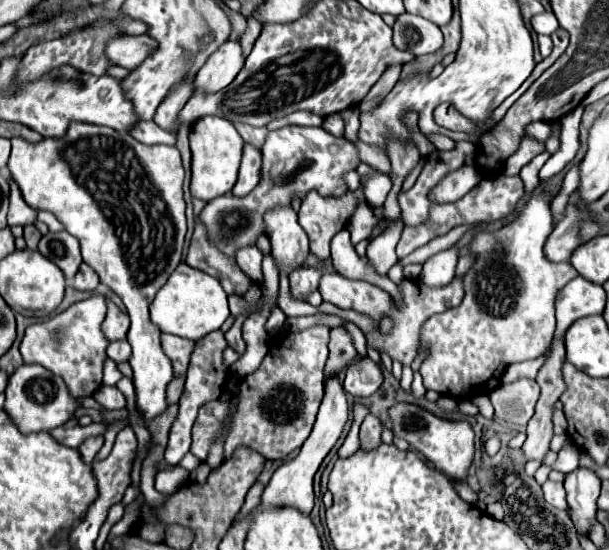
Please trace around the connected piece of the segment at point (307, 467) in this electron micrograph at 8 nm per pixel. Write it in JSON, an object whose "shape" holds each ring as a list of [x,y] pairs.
{"shape":[[[339,375],[335,377],[329,377],[327,383],[325,383],[325,397],[323,397],[323,403],[319,407],[319,413],[317,413],[317,421],[313,425],[313,431],[311,435],[307,437],[307,441],[303,443],[299,455],[295,459],[289,459],[285,461],[271,477],[269,485],[265,487],[263,495],[261,495],[261,505],[289,505],[289,507],[297,507],[299,511],[305,511],[305,513],[311,513],[313,509],[313,475],[317,473],[319,465],[323,463],[325,455],[333,449],[333,445],[337,443],[337,439],[341,437],[343,433],[343,427],[345,423],[349,421],[349,403],[347,403],[347,395],[345,395],[345,389],[339,381]]]}

